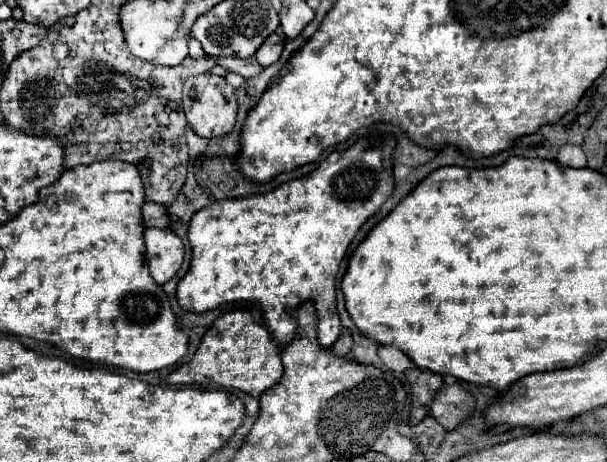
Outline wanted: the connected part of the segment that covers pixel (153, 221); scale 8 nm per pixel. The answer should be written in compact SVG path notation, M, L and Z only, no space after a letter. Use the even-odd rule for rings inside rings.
M145 203L145 205L143 205L143 225L145 225L145 227L165 229L165 227L167 227L165 207L163 207L163 205L155 205L155 203Z

